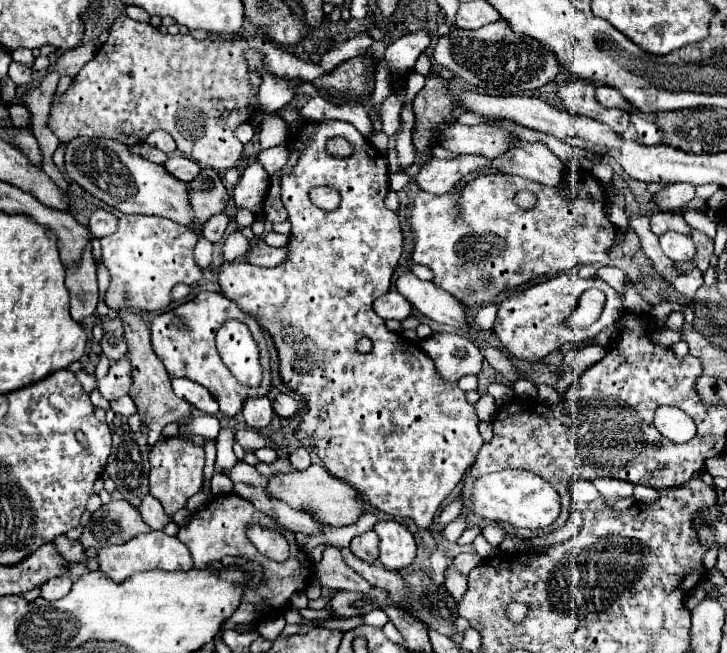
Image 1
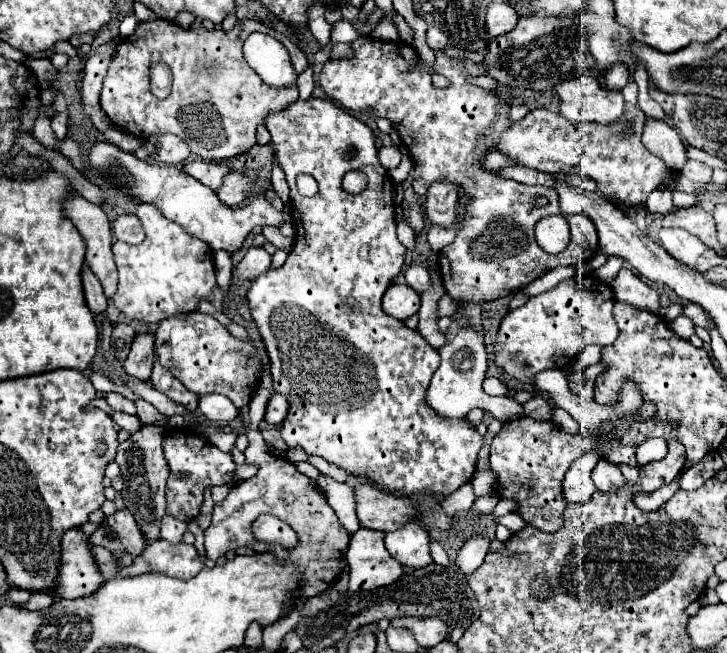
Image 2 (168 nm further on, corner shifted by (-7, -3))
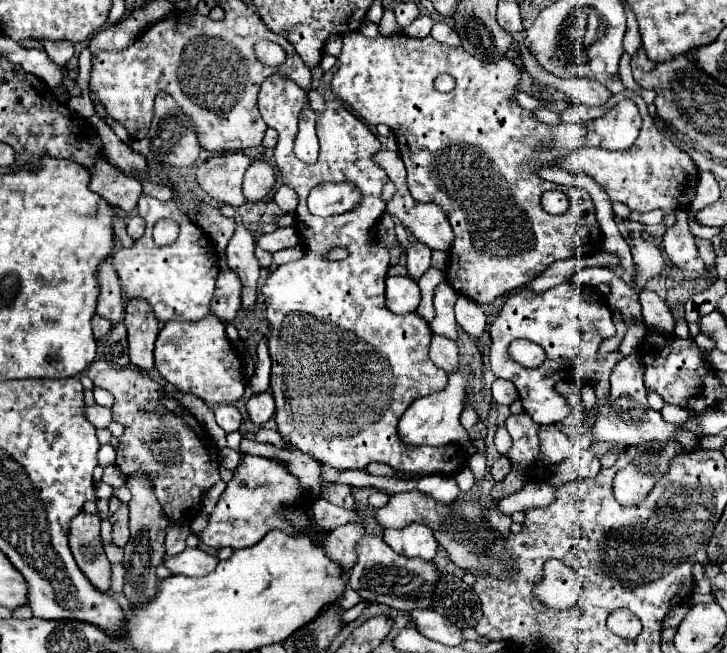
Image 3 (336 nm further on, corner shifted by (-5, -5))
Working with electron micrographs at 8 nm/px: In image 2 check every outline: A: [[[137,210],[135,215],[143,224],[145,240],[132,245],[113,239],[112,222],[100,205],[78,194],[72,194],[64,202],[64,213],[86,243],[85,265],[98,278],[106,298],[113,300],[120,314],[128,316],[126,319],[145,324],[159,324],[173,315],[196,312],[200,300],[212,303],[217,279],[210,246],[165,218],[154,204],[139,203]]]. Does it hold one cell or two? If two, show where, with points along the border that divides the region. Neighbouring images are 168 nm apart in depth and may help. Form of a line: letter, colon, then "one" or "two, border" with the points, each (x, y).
A: two, border (114, 240), (110, 249), (118, 275), (118, 283), (112, 298)

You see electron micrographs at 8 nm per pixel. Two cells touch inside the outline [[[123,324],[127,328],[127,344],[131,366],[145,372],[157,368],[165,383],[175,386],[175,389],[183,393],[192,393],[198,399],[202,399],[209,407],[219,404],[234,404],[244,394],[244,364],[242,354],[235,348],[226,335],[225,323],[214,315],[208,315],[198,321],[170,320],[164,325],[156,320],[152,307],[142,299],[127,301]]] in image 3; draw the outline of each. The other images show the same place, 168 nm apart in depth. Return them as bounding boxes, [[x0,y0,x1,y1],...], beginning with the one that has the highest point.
[[123,299,161,372],[155,315,246,408]]

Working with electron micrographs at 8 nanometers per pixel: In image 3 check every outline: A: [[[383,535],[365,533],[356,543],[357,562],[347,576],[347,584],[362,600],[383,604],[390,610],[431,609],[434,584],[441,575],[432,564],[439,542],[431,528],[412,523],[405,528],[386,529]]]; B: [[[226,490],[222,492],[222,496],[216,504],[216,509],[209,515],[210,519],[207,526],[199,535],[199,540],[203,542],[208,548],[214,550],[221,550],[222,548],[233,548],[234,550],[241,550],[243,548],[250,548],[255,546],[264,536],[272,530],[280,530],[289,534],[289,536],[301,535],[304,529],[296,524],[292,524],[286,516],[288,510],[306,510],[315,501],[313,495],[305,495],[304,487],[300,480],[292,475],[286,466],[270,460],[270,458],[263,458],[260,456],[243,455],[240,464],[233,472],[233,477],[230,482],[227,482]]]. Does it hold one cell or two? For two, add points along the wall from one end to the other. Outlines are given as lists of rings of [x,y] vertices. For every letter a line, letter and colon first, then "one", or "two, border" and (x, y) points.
A: two, border (381, 537), (397, 553), (431, 561)
B: one

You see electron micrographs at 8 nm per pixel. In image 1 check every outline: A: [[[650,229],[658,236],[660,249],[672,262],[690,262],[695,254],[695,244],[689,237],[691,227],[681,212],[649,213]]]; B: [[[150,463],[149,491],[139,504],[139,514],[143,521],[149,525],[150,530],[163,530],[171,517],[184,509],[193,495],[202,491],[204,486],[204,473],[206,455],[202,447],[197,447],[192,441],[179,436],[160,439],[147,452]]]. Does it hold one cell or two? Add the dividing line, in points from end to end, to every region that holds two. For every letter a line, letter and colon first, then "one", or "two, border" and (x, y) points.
A: two, border (688, 235), (668, 231), (658, 236)
B: two, border (150, 493), (161, 506), (170, 518)

